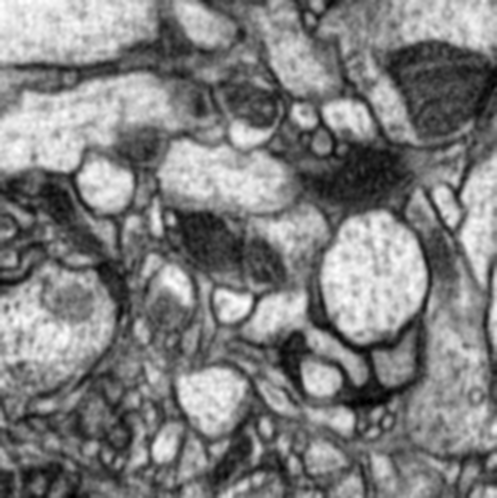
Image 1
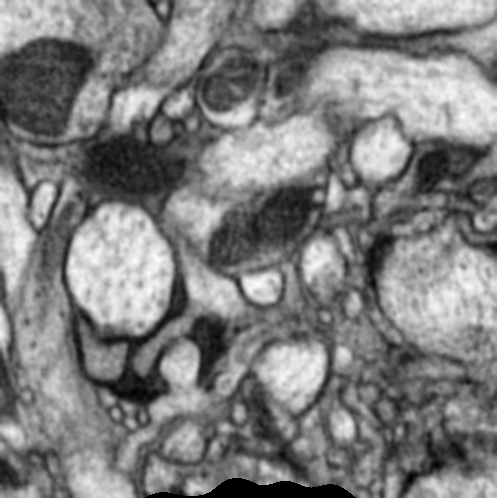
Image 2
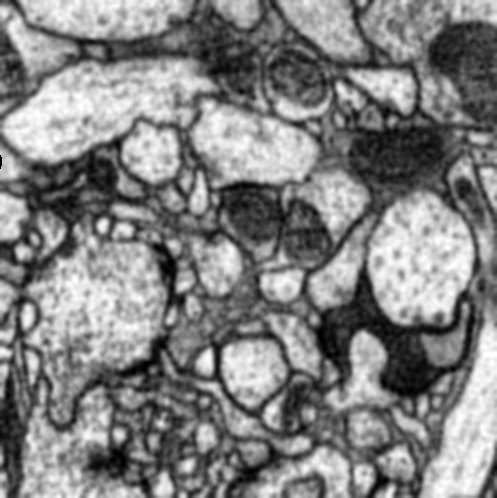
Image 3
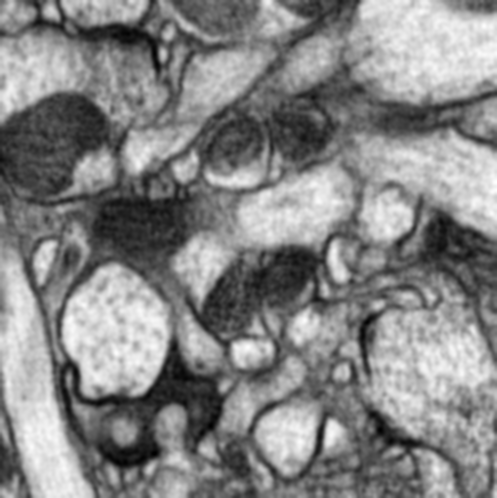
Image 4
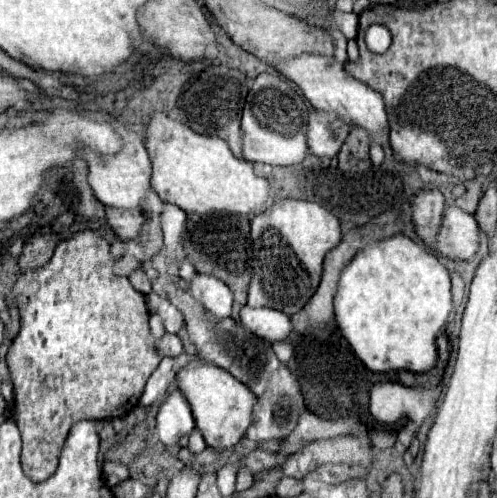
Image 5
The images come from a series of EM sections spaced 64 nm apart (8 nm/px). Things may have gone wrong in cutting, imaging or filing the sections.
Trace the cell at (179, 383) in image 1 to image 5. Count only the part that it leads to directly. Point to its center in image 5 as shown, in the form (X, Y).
(221, 408)

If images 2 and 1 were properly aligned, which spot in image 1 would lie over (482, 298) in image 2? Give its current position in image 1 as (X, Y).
(13, 334)

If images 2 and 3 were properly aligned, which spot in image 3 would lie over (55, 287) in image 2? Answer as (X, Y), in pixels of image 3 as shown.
(487, 271)

